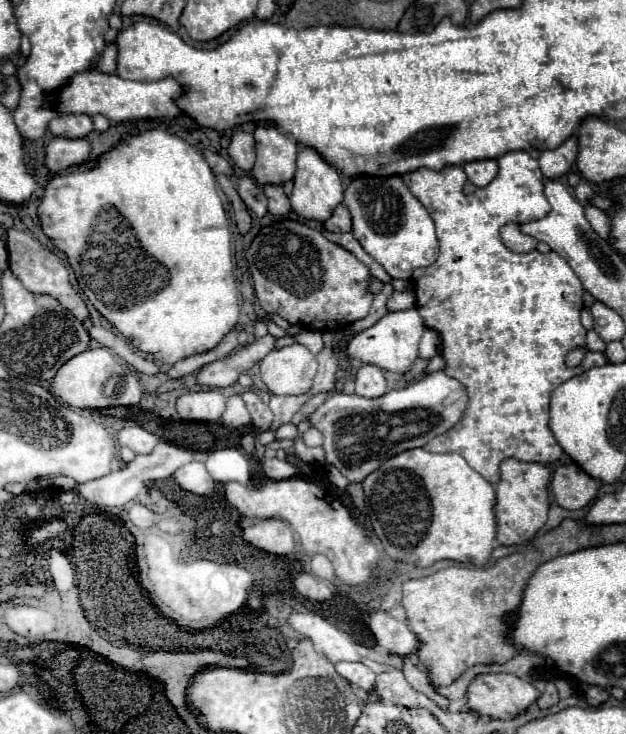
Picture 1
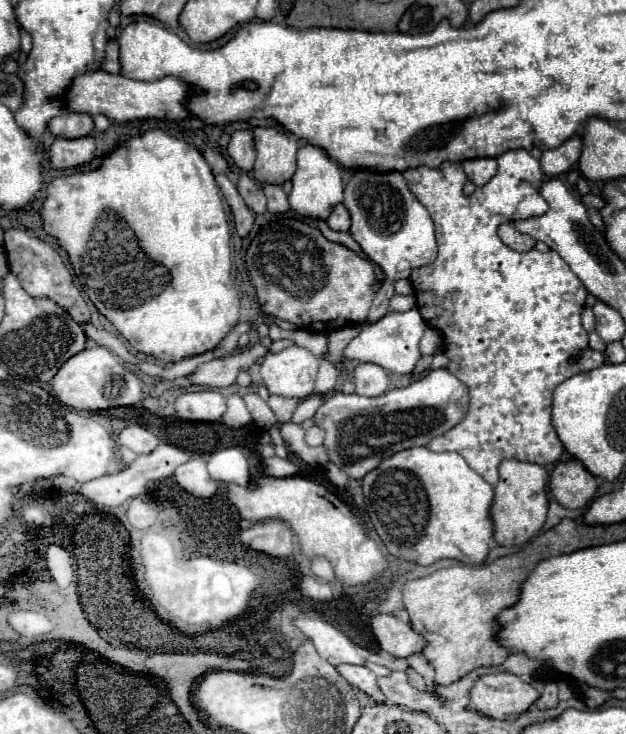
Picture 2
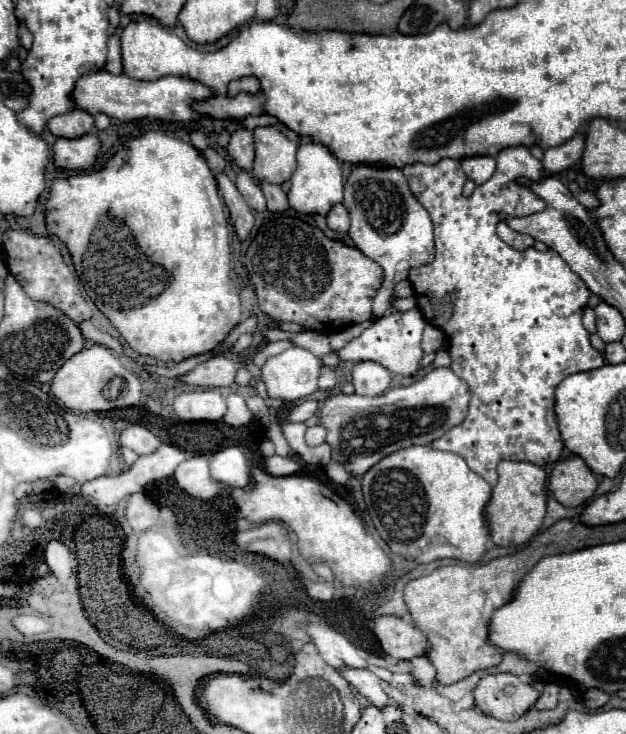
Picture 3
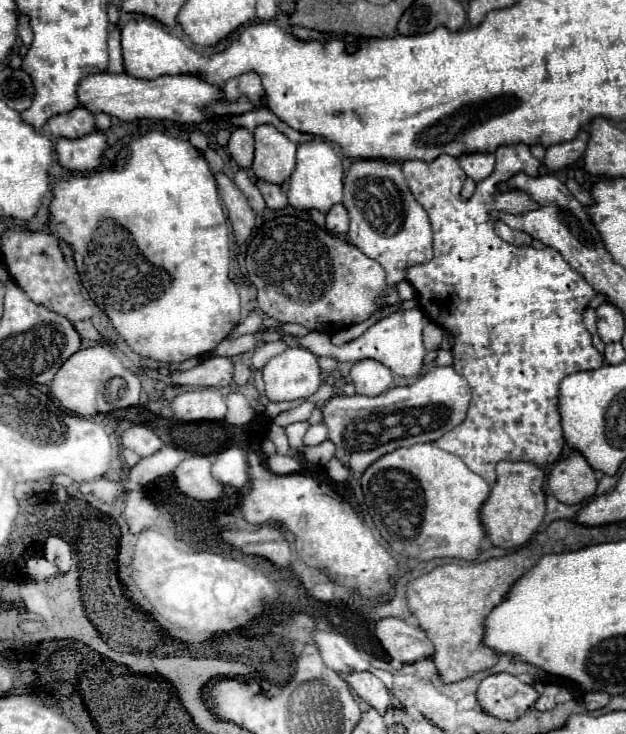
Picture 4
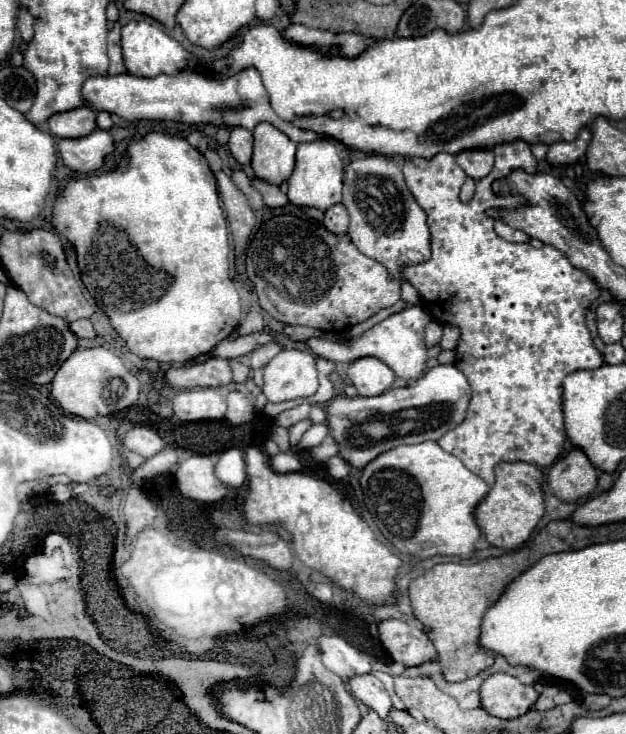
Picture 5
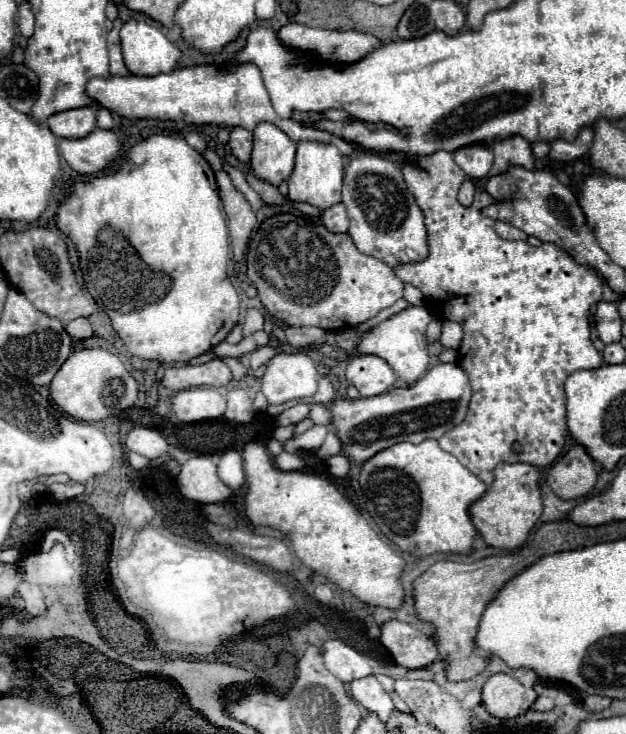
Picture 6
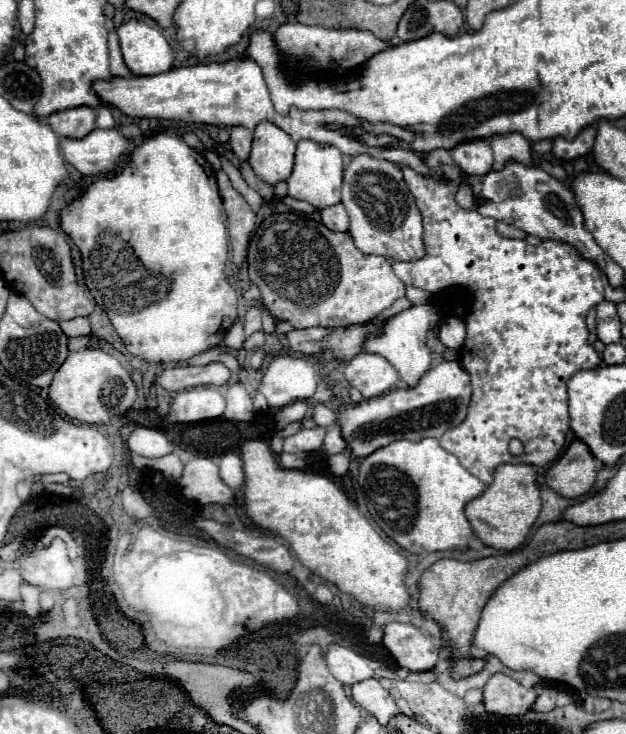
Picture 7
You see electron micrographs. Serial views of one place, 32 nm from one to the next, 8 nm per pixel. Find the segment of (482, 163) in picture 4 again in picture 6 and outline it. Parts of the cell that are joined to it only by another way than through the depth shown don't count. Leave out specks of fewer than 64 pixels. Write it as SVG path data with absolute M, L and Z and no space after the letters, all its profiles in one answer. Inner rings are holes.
M474 144L468 148L460 148L454 152L454 160L456 164L474 180L484 178L494 162L492 156L492 148L486 144Z

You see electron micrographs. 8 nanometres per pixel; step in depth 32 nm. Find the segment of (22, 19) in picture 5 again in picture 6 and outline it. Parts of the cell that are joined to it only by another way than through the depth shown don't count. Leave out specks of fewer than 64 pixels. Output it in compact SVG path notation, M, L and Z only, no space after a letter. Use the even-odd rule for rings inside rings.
M28 2L20 4L20 10L18 10L18 28L20 28L24 38L30 38L32 32L34 32L34 14L32 14Z

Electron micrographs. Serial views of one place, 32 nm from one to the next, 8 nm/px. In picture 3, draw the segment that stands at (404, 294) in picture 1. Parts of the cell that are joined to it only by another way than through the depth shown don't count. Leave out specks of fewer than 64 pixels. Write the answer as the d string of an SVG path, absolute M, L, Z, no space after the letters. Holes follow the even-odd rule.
M410 296L410 298L394 298L392 300L392 308L394 310L400 310L400 312L406 312L406 310L412 310L412 308L416 308L418 304L416 304L416 298L414 296Z

